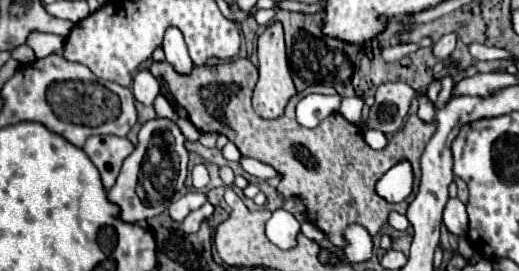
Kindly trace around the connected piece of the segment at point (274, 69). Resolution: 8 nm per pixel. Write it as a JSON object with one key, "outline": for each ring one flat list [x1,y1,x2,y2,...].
{"outline":[[273,23,271,27,267,27,257,41,257,53,259,53,259,61,261,61,261,71,259,71,259,81,257,87,253,91,253,109,257,111,257,115,265,117,265,119,277,119,285,113,287,101,297,95,297,89,293,85,291,73,289,73,289,65,287,65,287,55,285,55,285,41,283,41,283,27,279,23]]}

